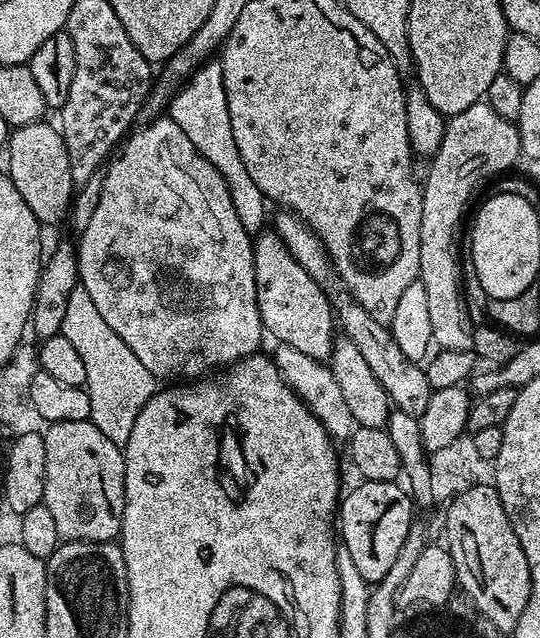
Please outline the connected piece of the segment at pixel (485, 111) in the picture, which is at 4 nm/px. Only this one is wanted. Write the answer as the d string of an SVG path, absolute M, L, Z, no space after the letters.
M481 101L470 105L470 109L466 109L462 113L451 116L447 120L446 128L444 130L444 139L441 142L439 150L431 158L432 168L428 171L428 180L423 180L422 190L424 192L424 200L422 201L422 225L420 226L420 273L419 279L426 285L426 298L429 300L430 304L430 325L432 326L432 341L437 348L449 351L450 349L458 349L459 351L472 351L472 333L474 330L474 322L468 316L468 307L464 304L464 291L460 288L460 247L456 244L456 238L460 235L460 222L464 219L464 210L468 207L468 202L472 199L472 194L476 191L476 186L479 183L484 183L487 181L491 175L499 176L501 173L499 171L504 171L507 167L512 167L516 163L516 158L521 158L522 150L520 146L520 129L519 126L513 120L502 117L492 108L491 104L487 101Z

